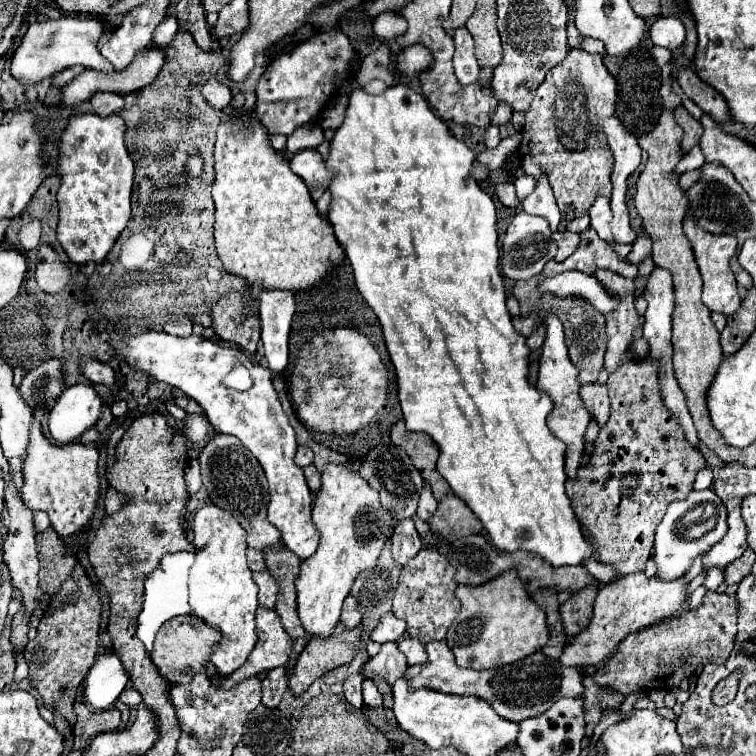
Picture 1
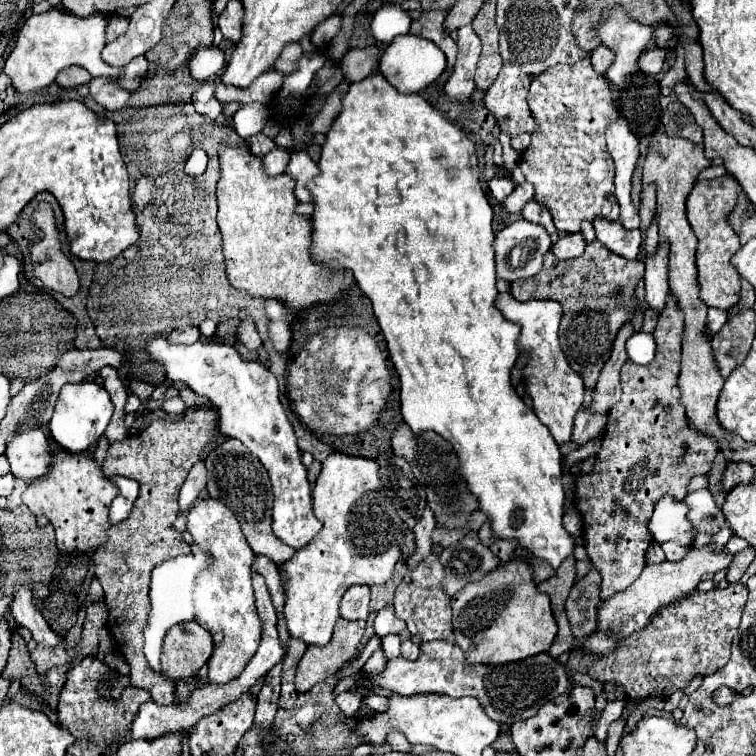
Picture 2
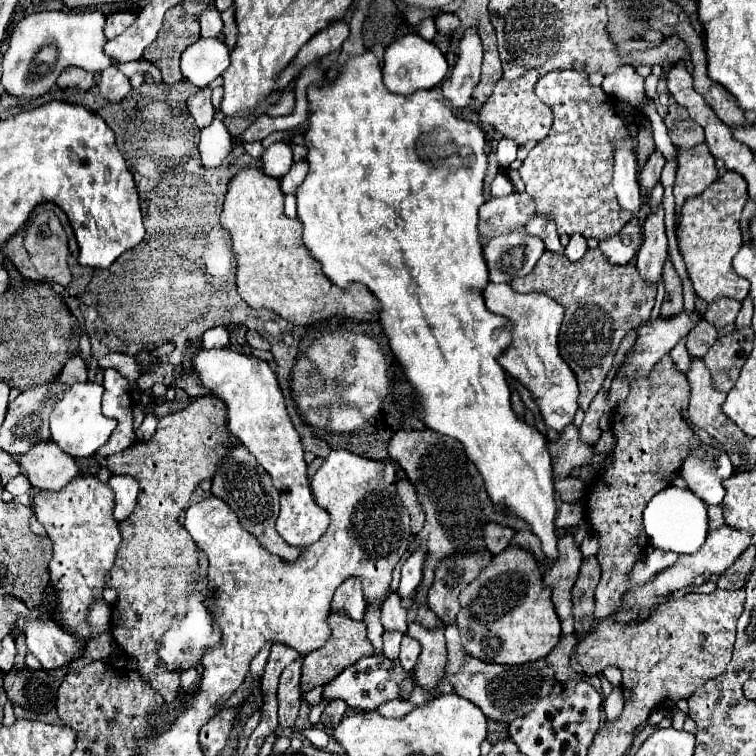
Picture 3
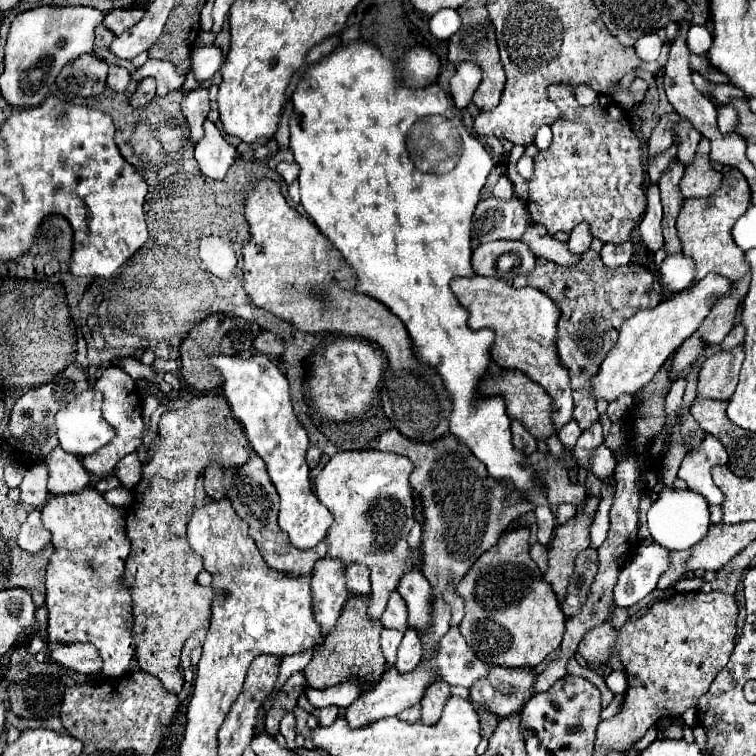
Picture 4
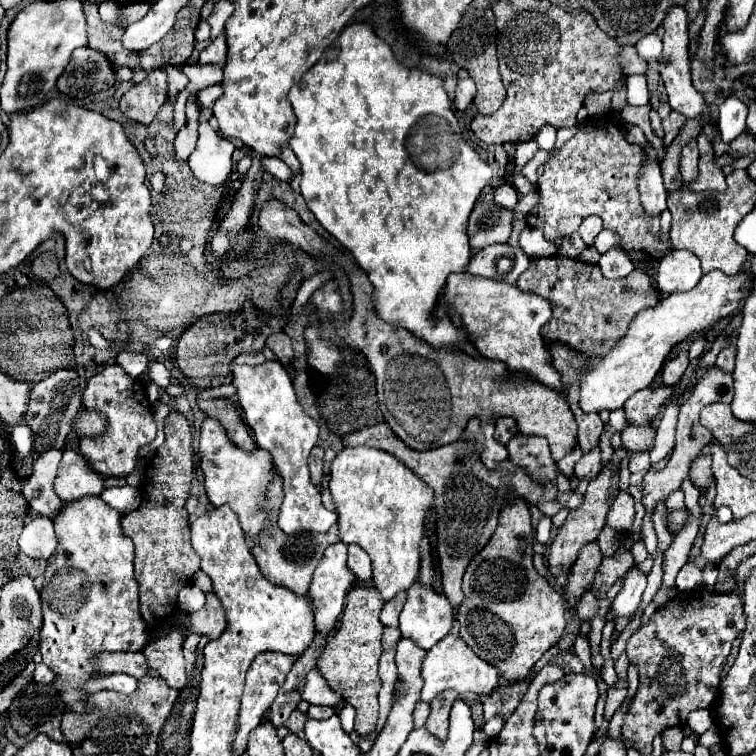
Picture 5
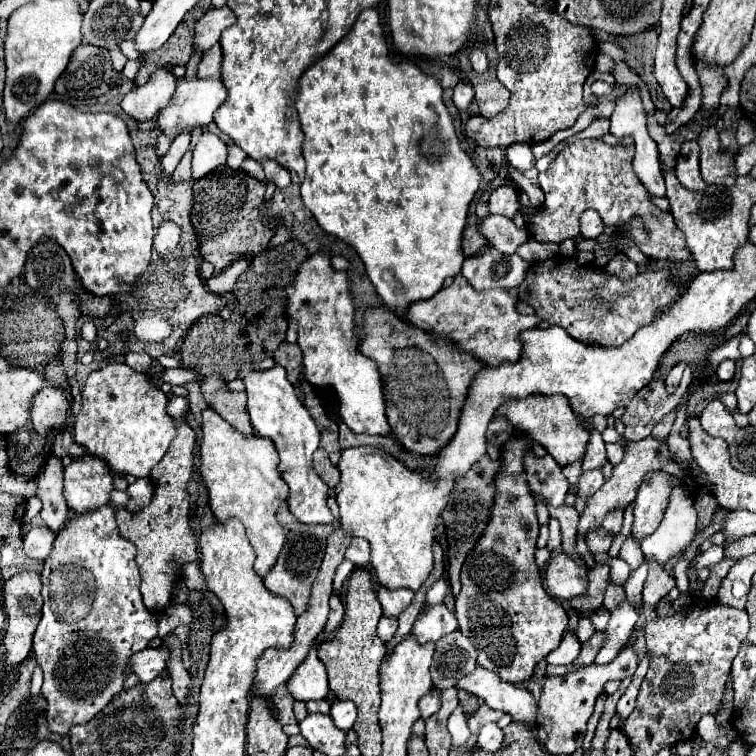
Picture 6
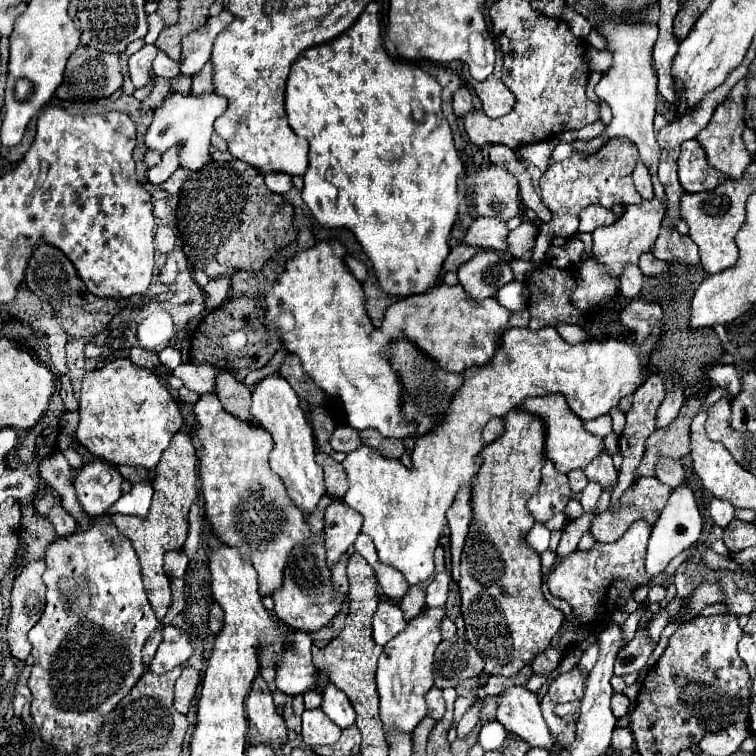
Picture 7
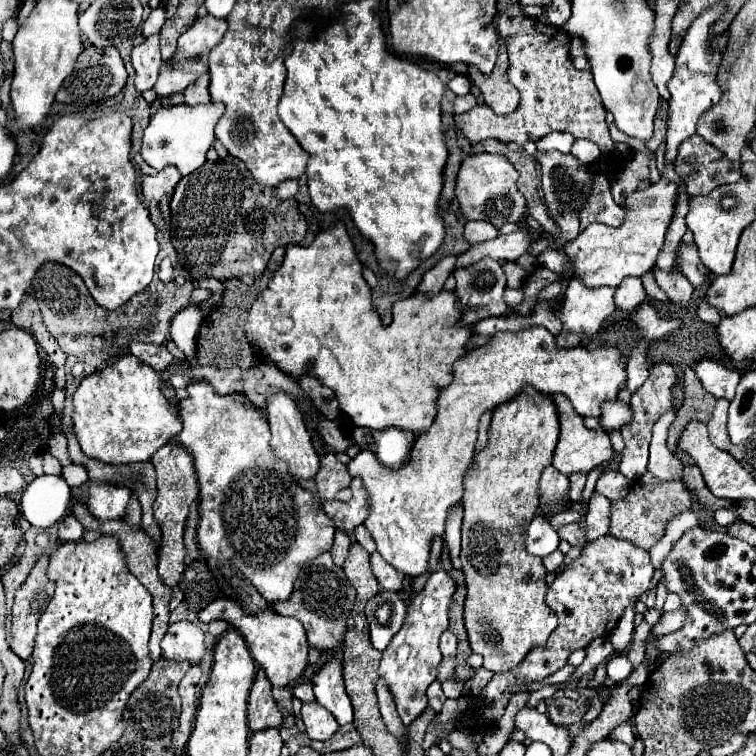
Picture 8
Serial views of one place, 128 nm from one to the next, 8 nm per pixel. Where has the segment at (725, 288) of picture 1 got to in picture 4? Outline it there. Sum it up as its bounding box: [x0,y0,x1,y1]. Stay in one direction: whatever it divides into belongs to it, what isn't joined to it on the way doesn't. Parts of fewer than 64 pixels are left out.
[676,168,750,282]

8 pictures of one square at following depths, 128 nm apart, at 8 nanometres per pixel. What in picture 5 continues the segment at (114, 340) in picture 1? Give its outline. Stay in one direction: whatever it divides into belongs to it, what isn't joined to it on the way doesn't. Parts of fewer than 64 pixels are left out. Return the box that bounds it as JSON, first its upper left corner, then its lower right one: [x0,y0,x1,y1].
[232,360,336,534]

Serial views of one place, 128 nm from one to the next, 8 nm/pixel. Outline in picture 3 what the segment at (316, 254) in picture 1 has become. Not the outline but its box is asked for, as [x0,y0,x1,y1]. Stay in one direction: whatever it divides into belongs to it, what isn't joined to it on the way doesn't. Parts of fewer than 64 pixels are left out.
[220,168,378,326]

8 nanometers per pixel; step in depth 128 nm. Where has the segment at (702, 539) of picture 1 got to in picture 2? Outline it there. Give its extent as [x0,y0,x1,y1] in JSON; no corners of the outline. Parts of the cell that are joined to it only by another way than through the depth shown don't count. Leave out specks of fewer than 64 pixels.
[662,490,726,562]

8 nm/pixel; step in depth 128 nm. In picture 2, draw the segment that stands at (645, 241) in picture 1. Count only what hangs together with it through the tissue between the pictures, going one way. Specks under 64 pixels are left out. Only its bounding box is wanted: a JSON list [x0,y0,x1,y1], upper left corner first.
[640,184,656,232]

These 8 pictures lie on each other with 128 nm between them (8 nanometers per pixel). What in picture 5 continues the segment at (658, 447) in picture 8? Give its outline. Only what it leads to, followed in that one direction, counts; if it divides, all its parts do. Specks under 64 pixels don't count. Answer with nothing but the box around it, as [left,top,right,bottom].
[662,352,688,386]

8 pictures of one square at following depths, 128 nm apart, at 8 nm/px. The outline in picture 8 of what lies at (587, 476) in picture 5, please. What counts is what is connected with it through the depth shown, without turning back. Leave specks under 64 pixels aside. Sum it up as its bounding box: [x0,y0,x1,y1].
[586,494,610,540]

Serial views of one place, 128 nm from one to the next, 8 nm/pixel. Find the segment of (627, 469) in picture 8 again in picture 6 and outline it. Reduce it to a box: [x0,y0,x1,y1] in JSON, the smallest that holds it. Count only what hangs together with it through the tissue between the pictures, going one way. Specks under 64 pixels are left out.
[602,366,693,534]

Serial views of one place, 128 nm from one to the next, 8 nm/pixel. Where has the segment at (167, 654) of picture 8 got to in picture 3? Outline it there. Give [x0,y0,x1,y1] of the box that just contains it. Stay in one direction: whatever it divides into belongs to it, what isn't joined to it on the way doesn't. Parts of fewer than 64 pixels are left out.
[26,620,82,670]

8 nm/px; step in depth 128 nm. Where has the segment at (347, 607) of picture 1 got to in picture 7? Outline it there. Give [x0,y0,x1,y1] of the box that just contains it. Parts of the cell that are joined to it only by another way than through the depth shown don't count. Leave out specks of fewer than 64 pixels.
[354,534,378,566]

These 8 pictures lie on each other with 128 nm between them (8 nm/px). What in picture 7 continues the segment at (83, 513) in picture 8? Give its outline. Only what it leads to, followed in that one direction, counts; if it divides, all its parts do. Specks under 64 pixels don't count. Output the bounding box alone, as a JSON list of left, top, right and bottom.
[110,432,198,620]

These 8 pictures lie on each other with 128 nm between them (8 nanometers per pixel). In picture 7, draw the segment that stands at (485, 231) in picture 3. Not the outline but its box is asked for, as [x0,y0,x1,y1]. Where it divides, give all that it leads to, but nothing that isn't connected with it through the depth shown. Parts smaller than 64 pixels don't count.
[442,244,476,274]

